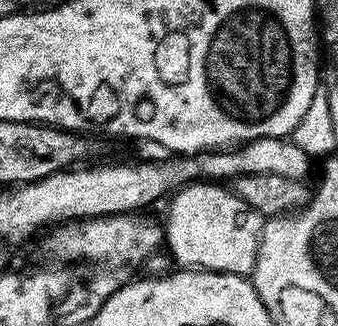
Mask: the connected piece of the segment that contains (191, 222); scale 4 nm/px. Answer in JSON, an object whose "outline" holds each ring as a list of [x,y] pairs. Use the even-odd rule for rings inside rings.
{"outline":[[[217,181],[186,183],[168,203],[169,220],[163,223],[163,243],[166,248],[169,246],[168,254],[173,254],[182,268],[243,276],[252,272],[257,264],[263,219],[236,191]]]}

